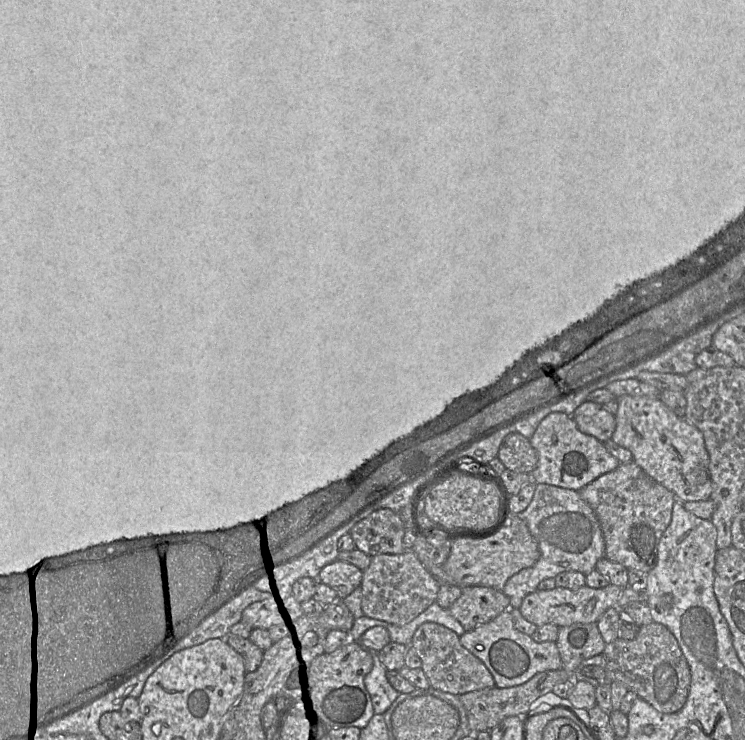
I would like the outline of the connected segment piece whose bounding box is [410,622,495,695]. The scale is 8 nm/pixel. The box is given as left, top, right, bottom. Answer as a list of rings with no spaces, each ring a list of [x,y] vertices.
[[[426,622],[420,625],[410,646],[420,658],[421,669],[433,689],[461,695],[495,686],[494,678],[483,662],[461,644],[460,637],[453,630],[441,624]]]

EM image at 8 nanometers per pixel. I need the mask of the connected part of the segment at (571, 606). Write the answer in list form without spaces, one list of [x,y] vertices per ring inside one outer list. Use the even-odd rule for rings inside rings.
[[[610,583],[600,589],[584,585],[577,589],[555,587],[551,590],[537,590],[523,599],[519,610],[526,620],[537,627],[544,624],[555,624],[558,627],[563,627],[576,623],[597,623],[604,612],[616,606],[623,589]]]

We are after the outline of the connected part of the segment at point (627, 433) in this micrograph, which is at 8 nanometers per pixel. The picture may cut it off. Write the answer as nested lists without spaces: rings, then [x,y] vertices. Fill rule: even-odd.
[[[624,395],[616,399],[618,410],[612,441],[628,449],[633,461],[649,477],[673,492],[678,500],[710,499],[713,486],[702,432],[685,418],[678,417],[658,398]]]

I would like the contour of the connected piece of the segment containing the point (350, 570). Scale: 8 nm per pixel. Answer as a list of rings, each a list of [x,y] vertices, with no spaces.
[[[337,559],[320,571],[317,580],[334,589],[339,598],[345,598],[361,587],[363,574],[357,566]]]

